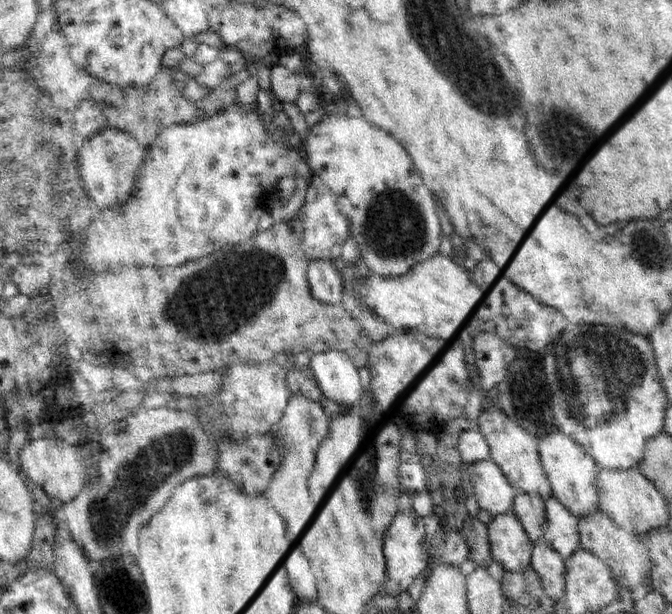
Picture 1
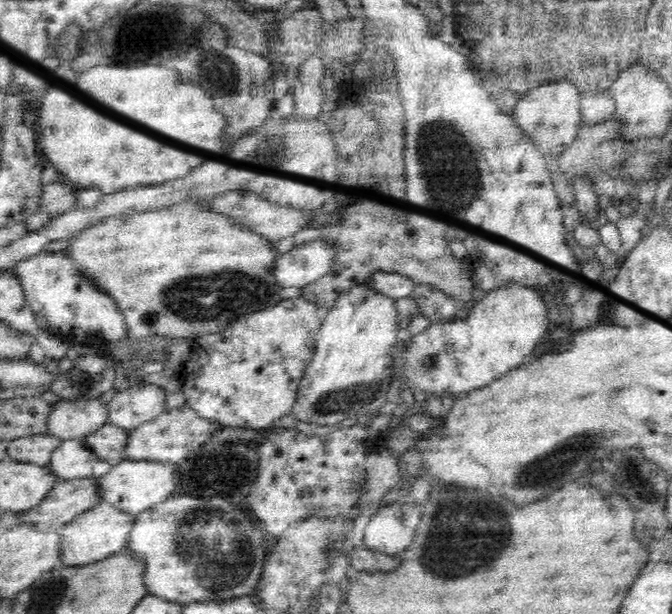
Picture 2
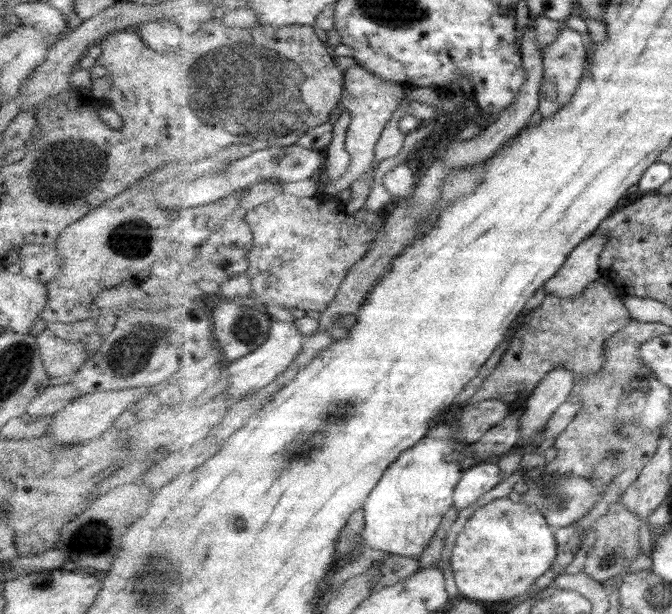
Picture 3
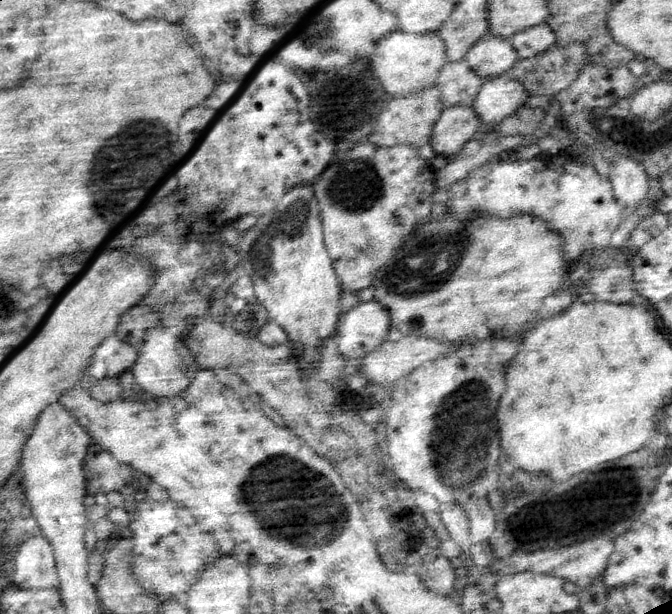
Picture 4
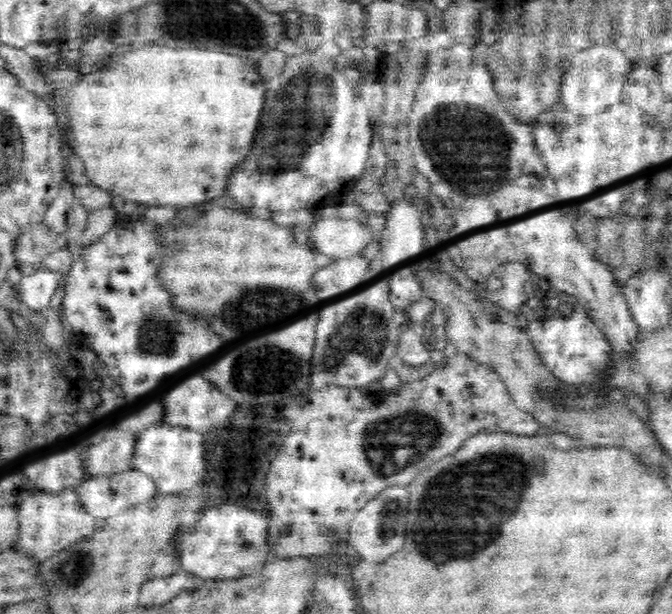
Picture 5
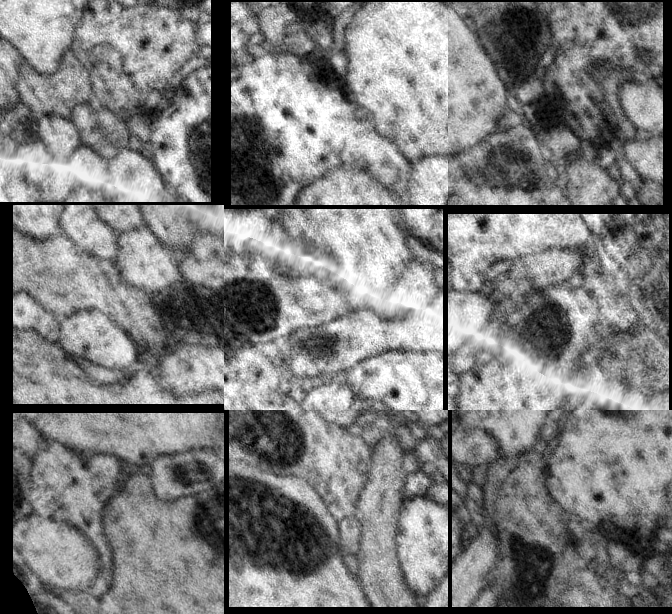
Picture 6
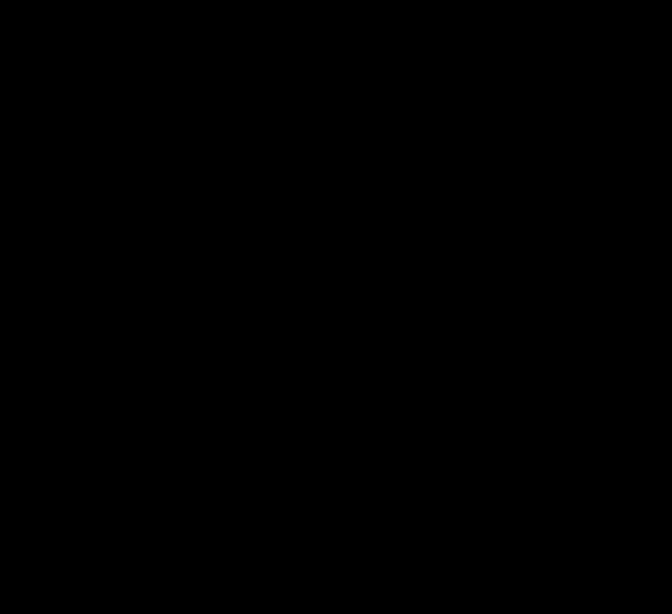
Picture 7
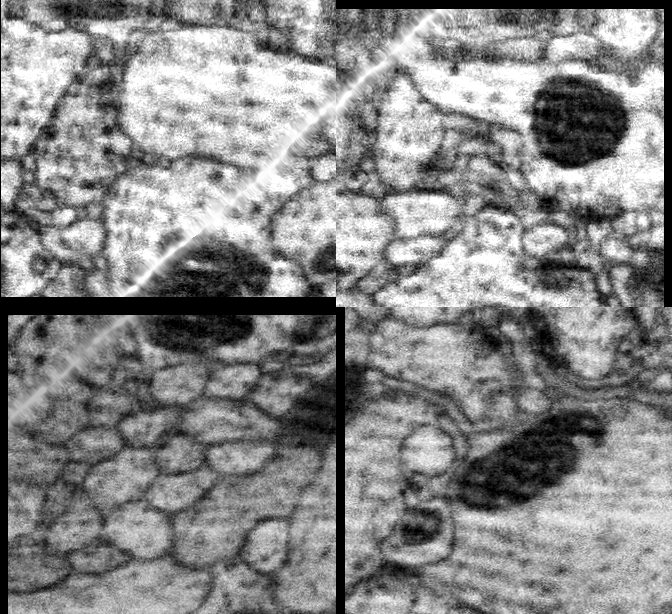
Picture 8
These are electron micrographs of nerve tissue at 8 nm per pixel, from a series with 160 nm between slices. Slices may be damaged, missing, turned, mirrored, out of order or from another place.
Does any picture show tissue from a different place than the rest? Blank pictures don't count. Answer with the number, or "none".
3

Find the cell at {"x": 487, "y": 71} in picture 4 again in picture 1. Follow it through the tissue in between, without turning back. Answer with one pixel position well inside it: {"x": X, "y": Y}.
{"x": 559, "y": 530}

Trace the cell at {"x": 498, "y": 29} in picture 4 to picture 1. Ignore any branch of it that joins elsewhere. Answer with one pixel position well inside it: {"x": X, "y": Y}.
{"x": 589, "y": 584}

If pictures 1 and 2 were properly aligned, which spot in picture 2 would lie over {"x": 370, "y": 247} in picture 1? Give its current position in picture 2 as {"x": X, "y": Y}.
{"x": 397, "y": 337}

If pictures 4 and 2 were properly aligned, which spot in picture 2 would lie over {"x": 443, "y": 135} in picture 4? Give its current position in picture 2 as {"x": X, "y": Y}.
{"x": 162, "y": 398}

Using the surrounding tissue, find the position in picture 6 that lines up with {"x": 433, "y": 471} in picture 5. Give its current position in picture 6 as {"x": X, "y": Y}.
{"x": 247, "y": 474}

